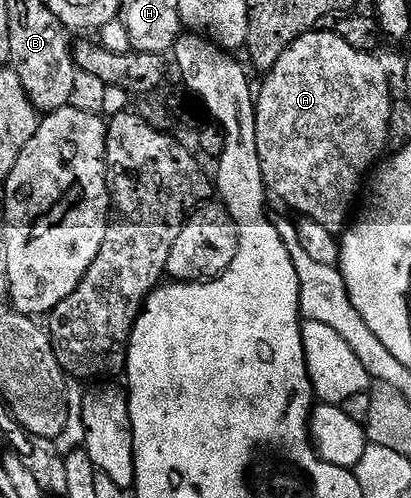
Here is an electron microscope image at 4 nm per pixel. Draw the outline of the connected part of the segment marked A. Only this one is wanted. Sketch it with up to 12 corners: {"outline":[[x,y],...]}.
{"outline":[[304,33],[255,97],[263,182],[344,232],[389,145],[374,52]]}

